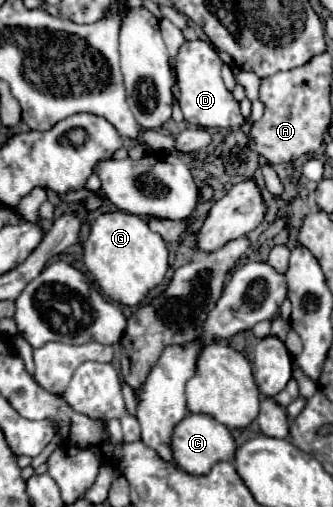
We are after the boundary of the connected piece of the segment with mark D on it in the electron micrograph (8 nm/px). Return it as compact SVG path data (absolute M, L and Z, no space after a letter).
M194 40L194 42L184 42L180 46L176 58L176 70L178 70L178 88L180 88L180 108L188 124L200 128L230 128L230 126L242 126L246 122L244 116L240 114L238 102L222 82L220 76L222 64L224 62L220 60L218 52L212 48L210 42Z

